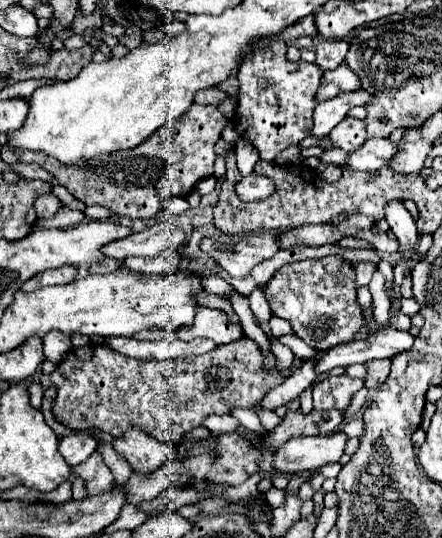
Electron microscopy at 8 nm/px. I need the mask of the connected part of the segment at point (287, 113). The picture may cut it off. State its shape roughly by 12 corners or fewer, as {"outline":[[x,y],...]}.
{"outline":[[274,39],[244,59],[236,129],[272,163],[310,135],[322,71]]}

